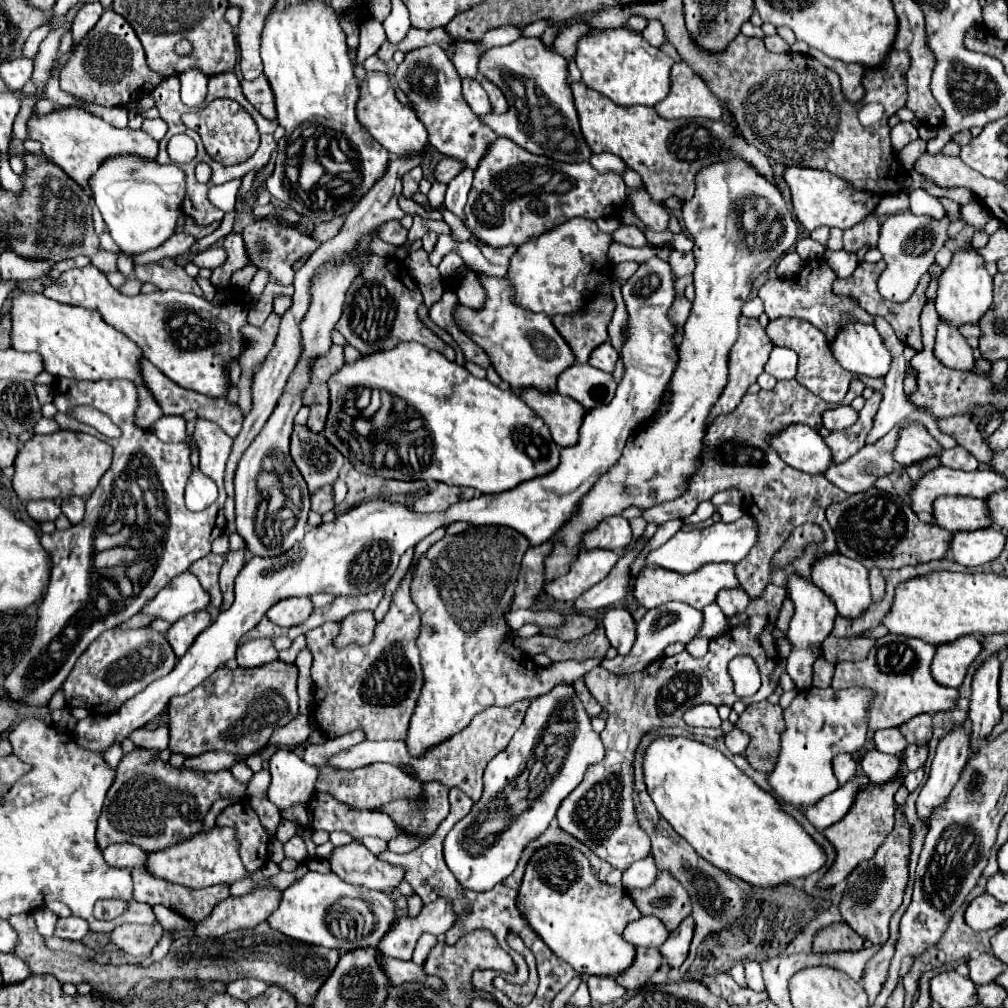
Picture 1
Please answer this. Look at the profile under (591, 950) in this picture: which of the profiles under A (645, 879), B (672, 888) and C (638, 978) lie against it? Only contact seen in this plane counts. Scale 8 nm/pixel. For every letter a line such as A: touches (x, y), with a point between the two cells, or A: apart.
A: touches (623, 889)
B: touches (634, 904)
C: touches (629, 965)

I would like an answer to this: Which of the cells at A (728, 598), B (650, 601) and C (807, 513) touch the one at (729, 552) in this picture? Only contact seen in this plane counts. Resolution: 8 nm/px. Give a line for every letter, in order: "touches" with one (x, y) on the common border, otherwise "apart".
A: apart
B: touches (692, 570)
C: touches (754, 546)

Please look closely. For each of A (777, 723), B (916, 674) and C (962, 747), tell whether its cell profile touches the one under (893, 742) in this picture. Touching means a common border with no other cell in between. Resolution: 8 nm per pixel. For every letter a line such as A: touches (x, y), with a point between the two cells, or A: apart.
A: apart
B: touches (886, 727)
C: apart

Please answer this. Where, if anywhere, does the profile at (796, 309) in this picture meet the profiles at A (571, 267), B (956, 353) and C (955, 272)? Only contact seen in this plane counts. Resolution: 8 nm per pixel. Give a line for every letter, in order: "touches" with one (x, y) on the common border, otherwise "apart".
A: apart
B: apart
C: apart

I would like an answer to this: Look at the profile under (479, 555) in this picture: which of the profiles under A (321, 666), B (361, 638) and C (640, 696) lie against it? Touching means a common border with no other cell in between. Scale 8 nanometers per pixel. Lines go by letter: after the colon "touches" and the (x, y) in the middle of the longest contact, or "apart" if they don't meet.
A: touches (419, 632)
B: apart
C: touches (591, 670)

